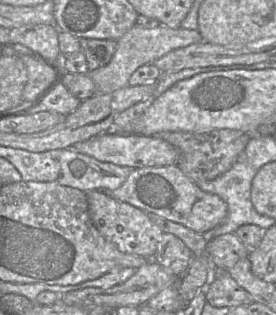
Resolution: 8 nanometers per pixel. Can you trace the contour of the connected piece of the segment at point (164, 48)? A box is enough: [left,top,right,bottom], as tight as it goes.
[88,24,203,95]

